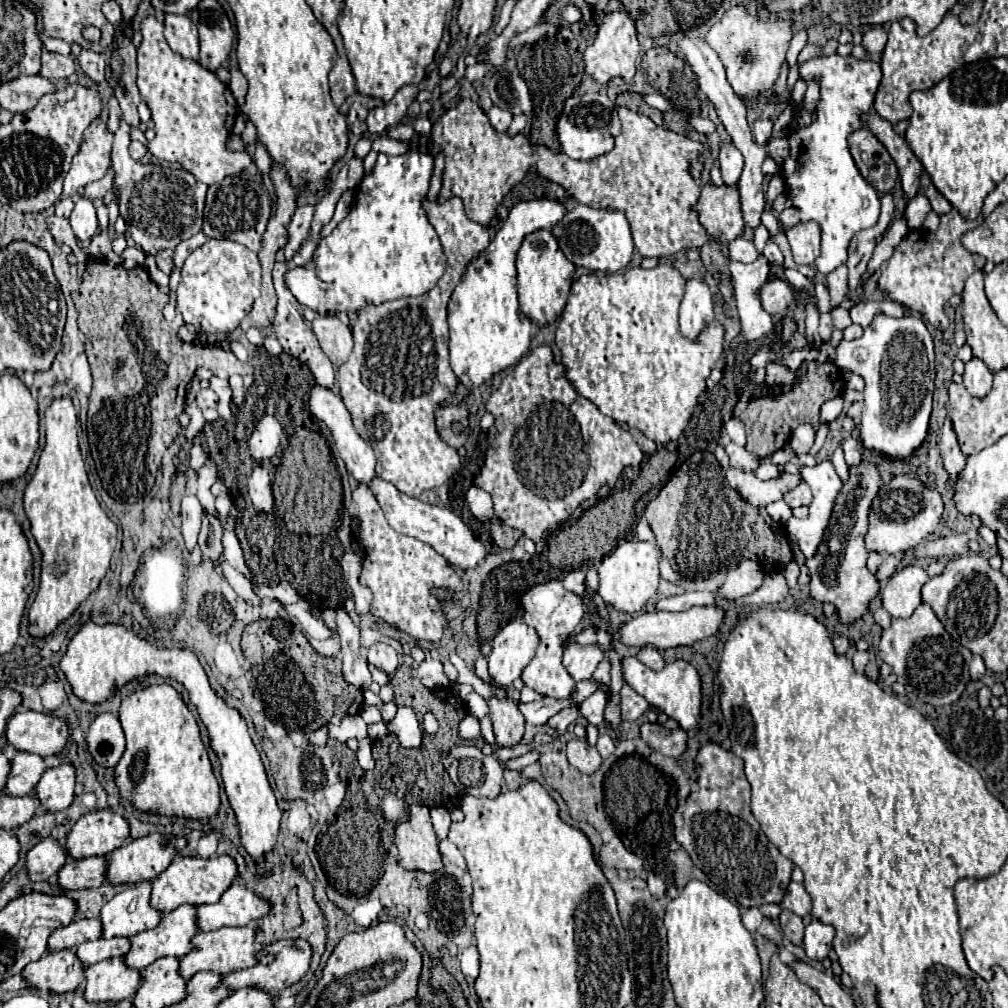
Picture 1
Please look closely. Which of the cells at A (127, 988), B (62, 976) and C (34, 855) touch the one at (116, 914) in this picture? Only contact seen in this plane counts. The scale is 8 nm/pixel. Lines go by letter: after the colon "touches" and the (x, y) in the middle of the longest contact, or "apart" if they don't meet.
A: apart
B: apart
C: apart

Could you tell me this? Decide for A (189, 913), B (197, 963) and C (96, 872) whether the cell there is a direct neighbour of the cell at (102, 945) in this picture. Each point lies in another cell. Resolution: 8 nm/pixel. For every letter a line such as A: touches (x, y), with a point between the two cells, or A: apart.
A: touches (128, 948)
B: apart
C: apart

